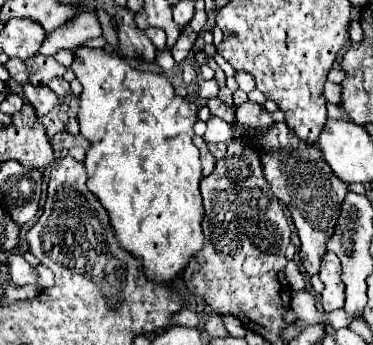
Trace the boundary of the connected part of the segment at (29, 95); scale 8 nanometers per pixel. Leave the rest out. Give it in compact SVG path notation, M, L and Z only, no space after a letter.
M24 85L24 97L28 103L36 109L38 115L46 115L52 107L58 105L58 95L50 91L48 87L34 87L34 85Z

